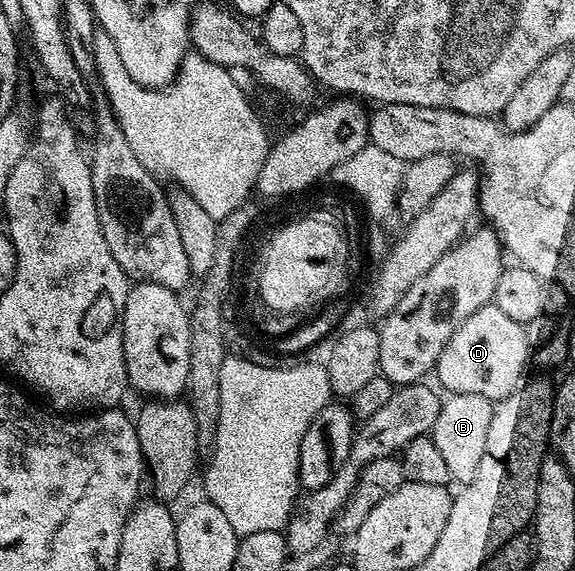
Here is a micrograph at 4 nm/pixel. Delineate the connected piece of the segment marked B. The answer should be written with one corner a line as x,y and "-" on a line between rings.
474,392
449,393
447,397
440,403
438,420
434,420
430,437
448,466
452,482
467,484
474,480
482,452
486,452
486,435
490,429
490,420
494,417
494,402
493,399
478,396

